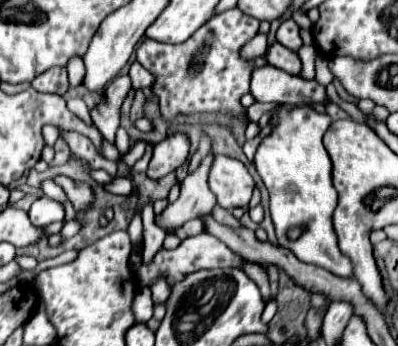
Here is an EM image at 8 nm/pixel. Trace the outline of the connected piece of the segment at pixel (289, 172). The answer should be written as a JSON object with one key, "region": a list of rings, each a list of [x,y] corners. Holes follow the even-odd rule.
{"region":[[[281,106],[273,116],[275,128],[263,138],[255,154],[255,168],[263,178],[271,196],[271,218],[277,234],[277,242],[291,250],[301,262],[317,264],[335,276],[351,278],[353,266],[337,246],[337,236],[331,224],[331,214],[337,206],[337,192],[331,184],[331,160],[321,142],[331,118],[317,114],[311,108],[285,108]],[[305,224],[307,230],[297,240],[287,238],[291,226]]]}

